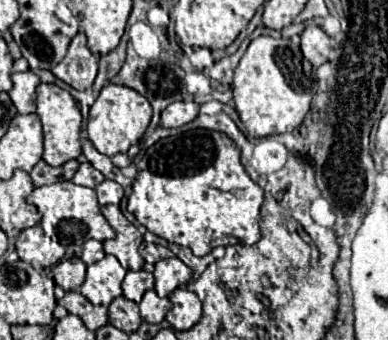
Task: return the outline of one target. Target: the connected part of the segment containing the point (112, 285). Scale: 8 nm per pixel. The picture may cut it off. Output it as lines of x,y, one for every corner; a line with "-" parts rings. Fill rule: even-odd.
106,255
102,261
94,263
86,271
86,281
80,287
80,293
92,303
92,305
110,305
116,297
122,295
122,279
126,275
126,269
118,263
116,257

